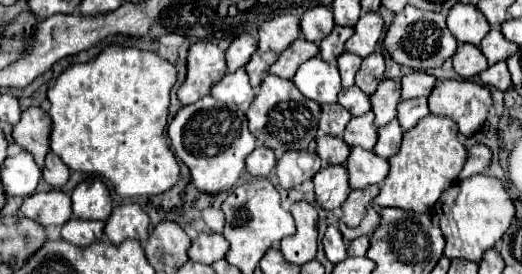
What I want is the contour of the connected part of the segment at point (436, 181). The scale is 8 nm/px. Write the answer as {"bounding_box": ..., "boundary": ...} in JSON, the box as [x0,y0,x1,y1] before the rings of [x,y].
{"bounding_box":[372,114,466,214],"boundary":[[[428,114],[412,130],[404,132],[400,150],[388,162],[390,172],[380,184],[380,194],[372,200],[372,204],[424,214],[430,212],[440,194],[458,180],[458,174],[466,162],[466,148],[460,142],[456,124],[450,118]]]}

